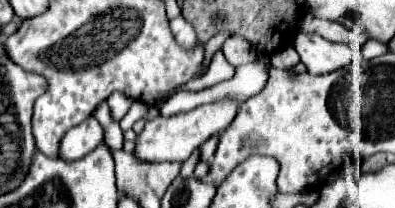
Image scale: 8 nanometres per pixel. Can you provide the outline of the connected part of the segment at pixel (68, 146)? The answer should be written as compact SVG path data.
M89 116L79 126L73 126L63 142L61 142L61 158L63 160L79 160L91 150L95 150L103 142L103 128L95 116Z

